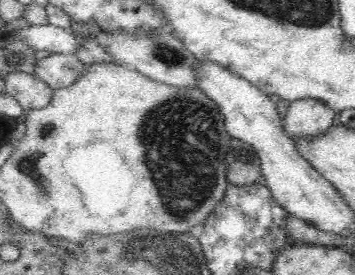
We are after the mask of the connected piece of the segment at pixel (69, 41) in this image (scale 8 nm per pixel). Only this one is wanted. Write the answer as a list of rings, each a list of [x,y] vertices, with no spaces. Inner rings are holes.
[[[51,23],[46,25],[31,25],[21,28],[19,35],[33,45],[35,50],[45,50],[51,53],[77,54],[79,52],[79,40],[72,30],[65,30]]]

